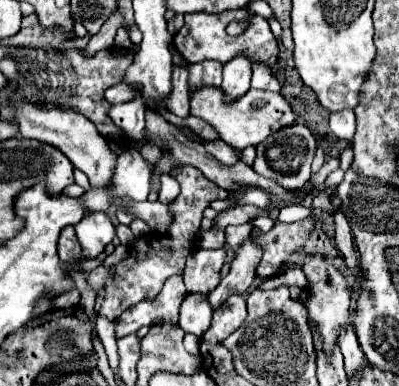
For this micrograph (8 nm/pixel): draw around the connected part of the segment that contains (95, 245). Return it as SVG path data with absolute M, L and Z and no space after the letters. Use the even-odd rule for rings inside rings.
M97 212L97 214L85 216L79 224L75 224L75 232L81 244L81 256L71 262L71 270L83 272L81 262L93 260L105 250L105 246L115 238L115 226L105 214Z

